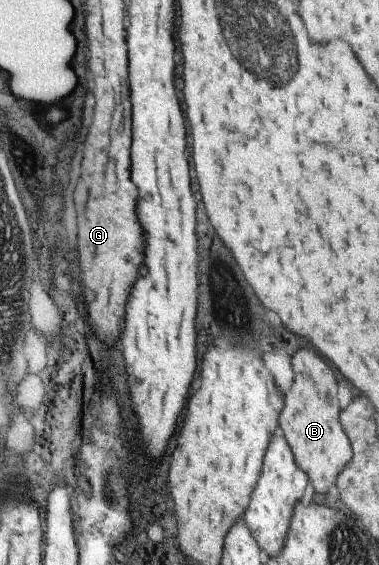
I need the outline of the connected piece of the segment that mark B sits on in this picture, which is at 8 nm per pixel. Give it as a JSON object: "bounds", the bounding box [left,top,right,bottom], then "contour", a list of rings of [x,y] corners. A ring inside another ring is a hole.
{"bounds":[277,346,350,494],"contour":[[[308,346],[300,348],[292,356],[292,370],[294,378],[290,390],[283,396],[282,410],[277,418],[278,426],[290,447],[298,470],[306,473],[314,492],[324,494],[328,486],[334,484],[340,468],[350,460],[350,444],[339,421],[336,378],[326,360],[322,360],[322,356],[316,356],[316,352]]]}

